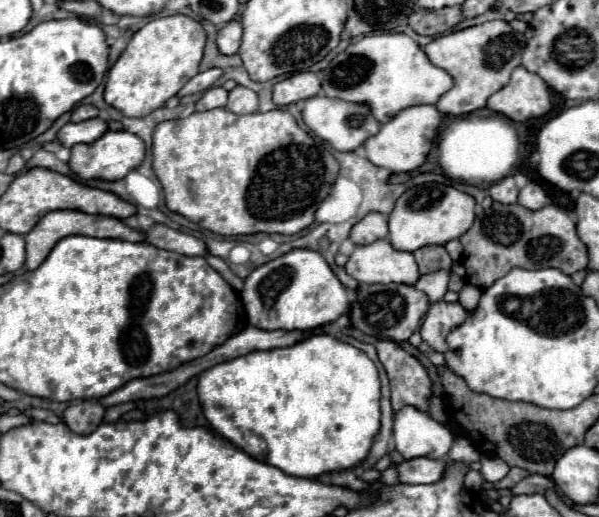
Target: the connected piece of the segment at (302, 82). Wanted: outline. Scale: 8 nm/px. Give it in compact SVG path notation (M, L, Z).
M303 71L279 81L273 87L273 103L283 107L283 105L291 105L309 97L315 97L319 93L321 93L319 77L311 71Z

